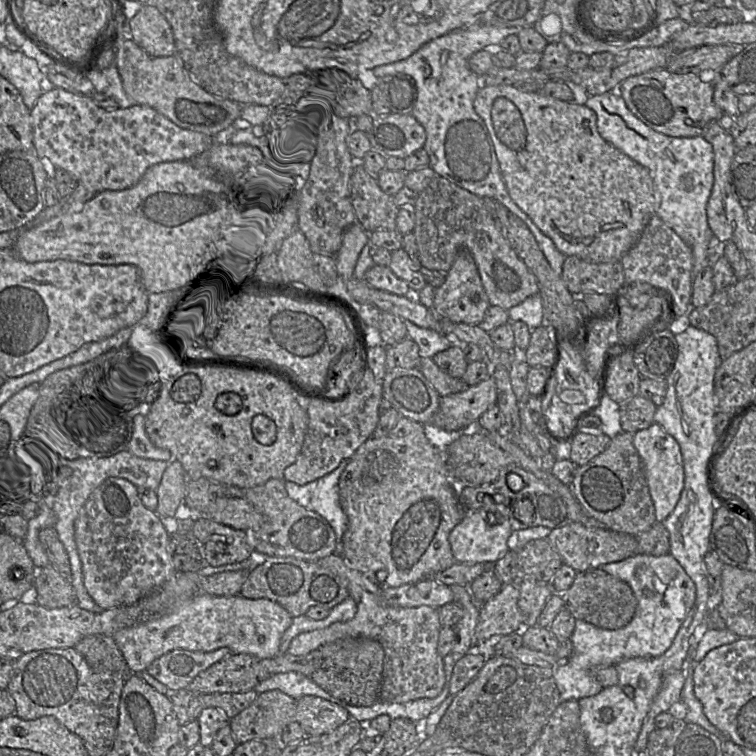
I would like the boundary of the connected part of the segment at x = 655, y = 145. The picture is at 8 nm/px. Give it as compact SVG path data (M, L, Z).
M617 91L589 96L586 107L597 115L597 129L601 137L632 160L647 168L660 196L656 212L667 226L691 248L692 278L706 266L713 269L713 258L719 245L707 222L707 203L714 185L714 151L702 136L671 137L646 126L626 106Z

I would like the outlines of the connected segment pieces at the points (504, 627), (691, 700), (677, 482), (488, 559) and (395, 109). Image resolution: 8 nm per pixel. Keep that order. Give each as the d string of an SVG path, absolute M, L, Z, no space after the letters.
M514 581L505 584L497 594L479 605L479 619L475 628L476 647L491 637L522 631L518 599L518 581Z
M688 652L687 657L684 661L682 671L684 673L684 685L681 691L680 702L684 703L686 706L686 715L684 721L686 723L697 724L703 727L705 730L713 735L719 736L725 739L722 733L707 719L703 712L703 706L701 702L697 699L694 694L694 682L693 682L693 672L695 665L691 664L689 661Z
M657 423L634 433L633 444L644 467L656 521L662 522L674 510L684 487L684 468L680 446L676 439Z
M484 509L466 510L448 539L456 562L493 565L509 550L513 531L508 522L489 524Z
M406 75L385 76L378 86L382 89L392 114L409 115L417 101L414 80Z

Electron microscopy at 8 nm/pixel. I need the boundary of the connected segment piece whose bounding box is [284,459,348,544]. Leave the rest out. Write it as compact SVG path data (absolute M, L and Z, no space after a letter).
M348 459L330 473L304 485L284 481L288 496L300 506L321 515L333 528L338 544L347 527L347 517L340 505L338 481Z

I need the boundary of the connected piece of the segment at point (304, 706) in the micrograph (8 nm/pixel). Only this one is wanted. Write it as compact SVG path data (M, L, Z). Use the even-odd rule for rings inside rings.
M303 696L296 701L295 721L305 736L329 733L350 718L346 709L317 696Z

